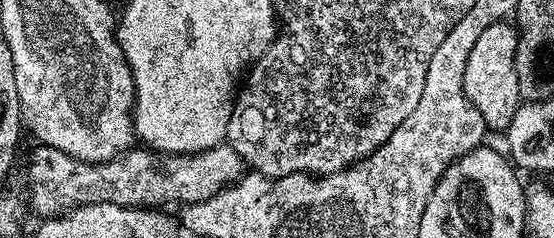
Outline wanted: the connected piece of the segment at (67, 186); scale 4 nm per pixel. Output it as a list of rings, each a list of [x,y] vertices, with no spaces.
[[[228,144],[221,146],[213,146],[199,154],[163,154],[157,150],[149,148],[131,148],[124,154],[119,154],[110,162],[85,162],[84,160],[76,160],[72,156],[68,156],[64,152],[60,152],[51,146],[35,145],[35,150],[30,154],[30,163],[26,166],[26,186],[30,189],[30,206],[36,213],[42,214],[43,219],[55,217],[66,213],[67,210],[73,210],[76,206],[87,206],[88,204],[96,204],[97,202],[107,202],[108,204],[116,204],[117,206],[136,206],[139,208],[166,208],[169,202],[178,202],[177,204],[189,204],[199,202],[200,200],[208,200],[208,196],[216,196],[216,192],[220,192],[225,186],[230,186],[233,182],[238,181],[244,174],[244,163],[241,156]]]

